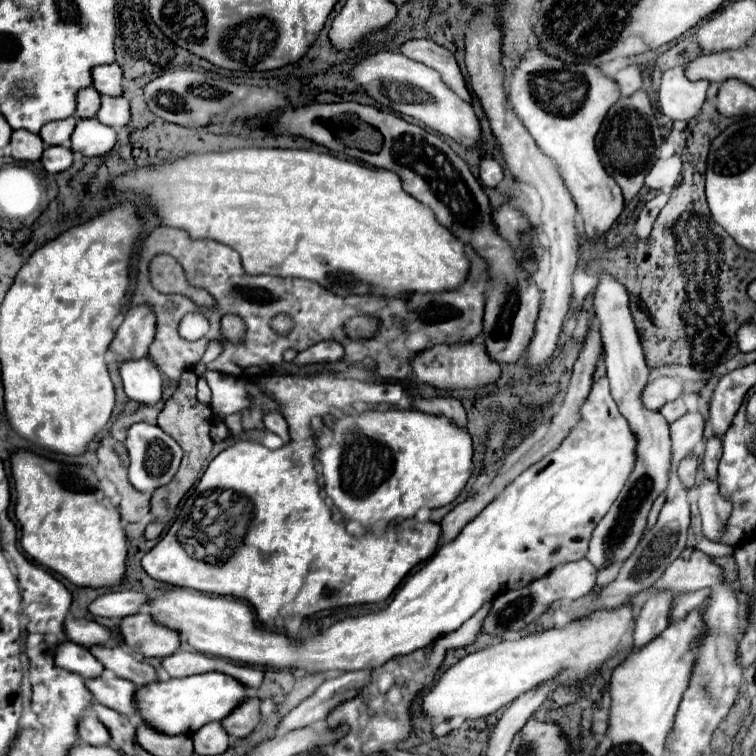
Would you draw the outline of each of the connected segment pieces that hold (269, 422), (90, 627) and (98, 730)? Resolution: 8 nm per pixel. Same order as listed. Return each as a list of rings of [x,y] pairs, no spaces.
[[[274,410],[268,414],[268,416],[264,416],[264,424],[266,424],[266,428],[270,430],[270,432],[274,432],[274,434],[278,434],[284,442],[290,438],[288,436],[288,425],[279,410]]]
[[[68,618],[64,624],[64,630],[68,634],[68,638],[84,648],[92,648],[96,644],[104,646],[110,642],[112,634],[106,626],[92,622],[92,620],[76,620],[76,618]]]
[[[88,714],[80,720],[78,736],[82,744],[92,744],[92,746],[108,746],[112,740],[108,736],[108,728],[104,728],[104,724],[100,724],[100,720],[96,720],[94,714]]]

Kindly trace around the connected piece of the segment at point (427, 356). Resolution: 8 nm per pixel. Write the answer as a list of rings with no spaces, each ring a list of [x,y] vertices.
[[[484,342],[472,344],[436,344],[410,360],[414,376],[420,382],[432,384],[436,388],[454,390],[454,388],[478,388],[482,384],[490,384],[500,376],[500,364],[484,352]]]

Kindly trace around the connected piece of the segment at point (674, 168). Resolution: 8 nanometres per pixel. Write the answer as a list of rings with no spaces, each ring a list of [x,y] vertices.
[[[670,156],[670,158],[660,158],[652,166],[652,170],[646,176],[646,186],[648,188],[672,188],[680,182],[682,174],[682,158],[680,156]]]

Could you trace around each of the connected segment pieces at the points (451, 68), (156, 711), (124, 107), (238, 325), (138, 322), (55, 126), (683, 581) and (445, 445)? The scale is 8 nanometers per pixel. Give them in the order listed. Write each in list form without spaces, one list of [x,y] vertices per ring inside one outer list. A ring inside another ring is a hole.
[[[408,40],[406,44],[402,44],[400,52],[428,68],[434,68],[450,90],[454,90],[462,100],[472,102],[464,76],[458,68],[458,62],[448,48],[436,44],[434,40]]]
[[[220,672],[196,674],[188,678],[172,678],[168,682],[152,682],[148,686],[138,688],[138,716],[150,724],[154,730],[166,734],[192,734],[208,722],[222,722],[228,712],[236,710],[246,698],[250,690],[238,684],[236,678],[224,676]]]
[[[102,96],[100,122],[110,128],[120,128],[130,122],[130,102],[124,96]]]
[[[226,314],[222,316],[222,338],[228,338],[232,342],[242,342],[244,339],[244,324],[238,316]]]
[[[150,306],[130,308],[110,344],[110,352],[116,354],[118,362],[140,360],[148,356],[154,332],[156,332],[156,318],[152,308]]]
[[[64,118],[64,120],[56,120],[56,122],[48,122],[46,126],[42,126],[40,130],[40,138],[44,140],[46,146],[68,146],[70,144],[70,136],[76,128],[76,118]]]
[[[686,548],[660,576],[660,580],[642,592],[644,596],[650,596],[662,588],[672,590],[674,594],[678,592],[688,592],[688,590],[698,590],[704,586],[718,584],[724,578],[724,570],[720,564],[716,564],[708,554],[704,554],[698,548]]]
[[[390,408],[390,410],[384,410],[384,412],[380,412],[380,410],[364,410],[360,414],[336,418],[336,422],[334,422],[334,444],[330,444],[328,448],[318,448],[318,458],[322,462],[322,476],[324,476],[324,490],[326,490],[326,494],[334,500],[334,504],[344,514],[344,518],[358,520],[362,526],[370,528],[378,520],[392,522],[396,518],[412,518],[418,508],[440,508],[440,506],[450,504],[462,492],[466,480],[470,478],[470,468],[472,468],[472,438],[470,438],[470,434],[468,434],[466,428],[456,426],[450,418],[436,416],[436,414],[426,414],[426,412],[420,412],[416,408],[406,408],[406,410]]]

